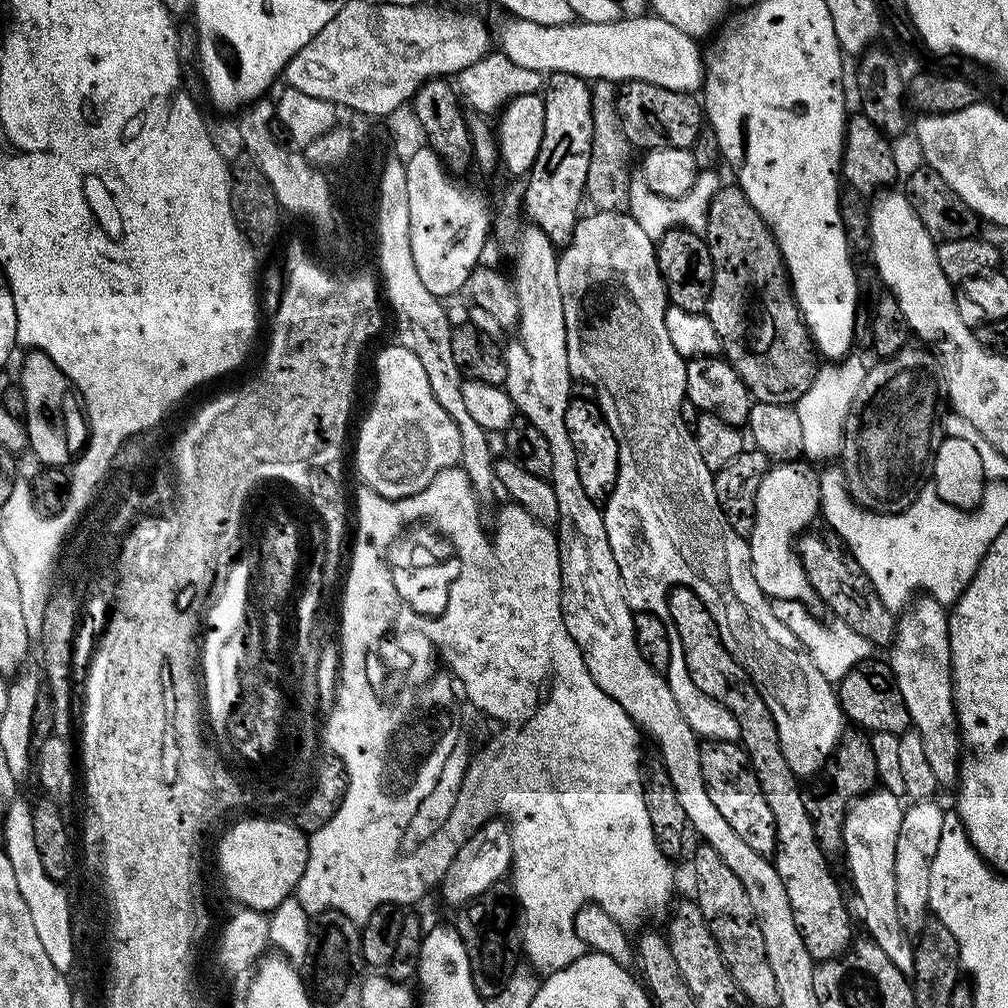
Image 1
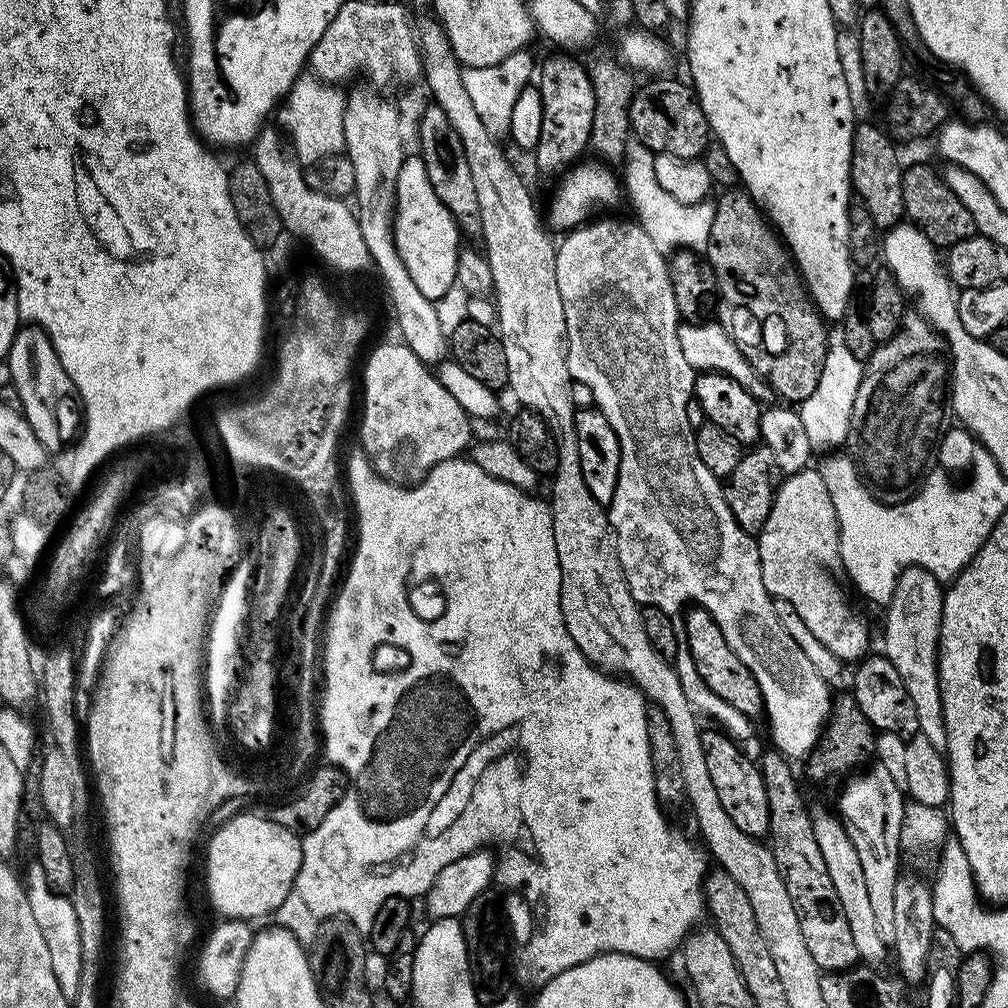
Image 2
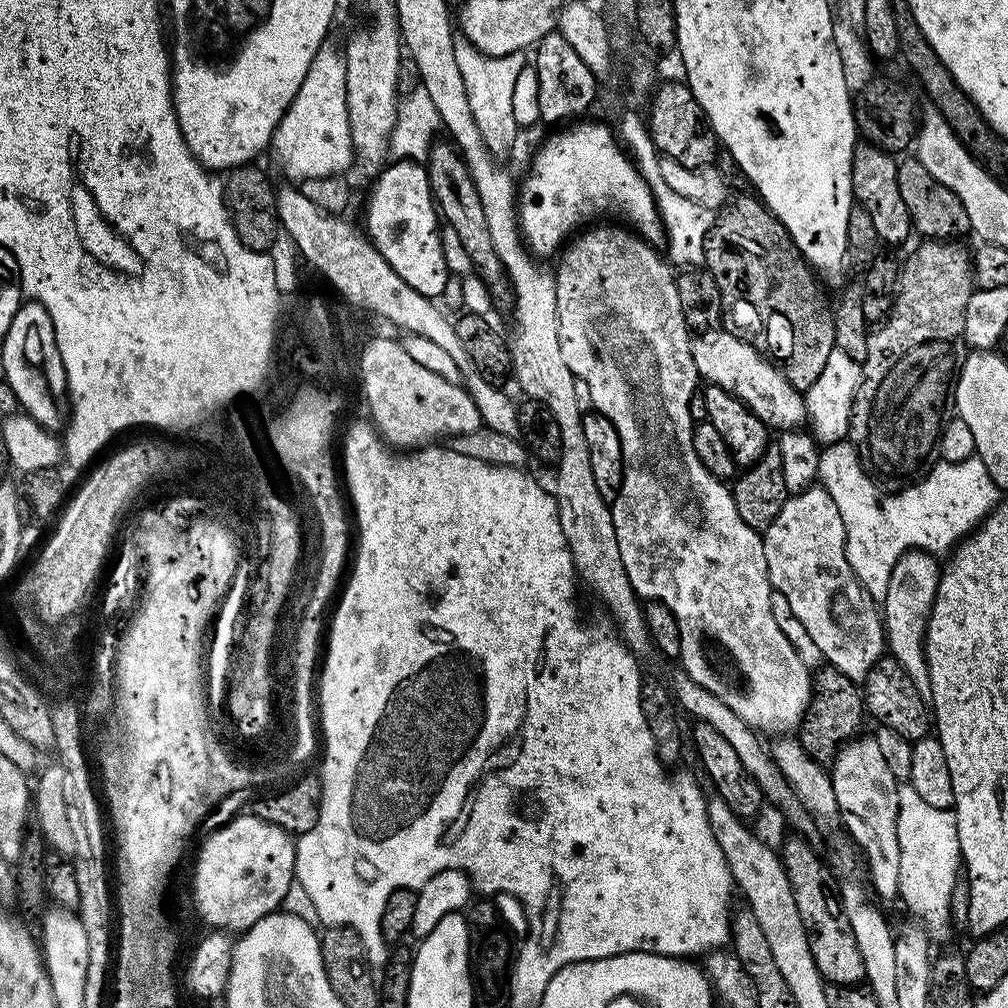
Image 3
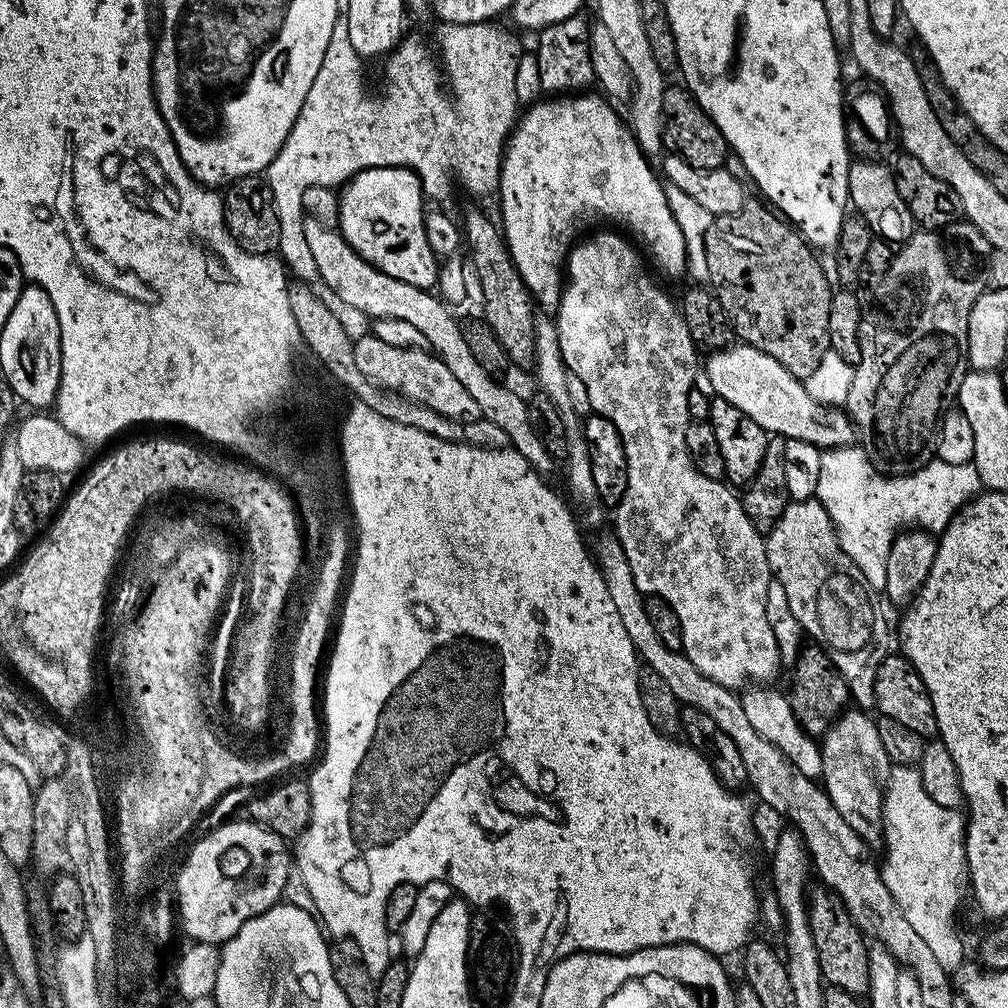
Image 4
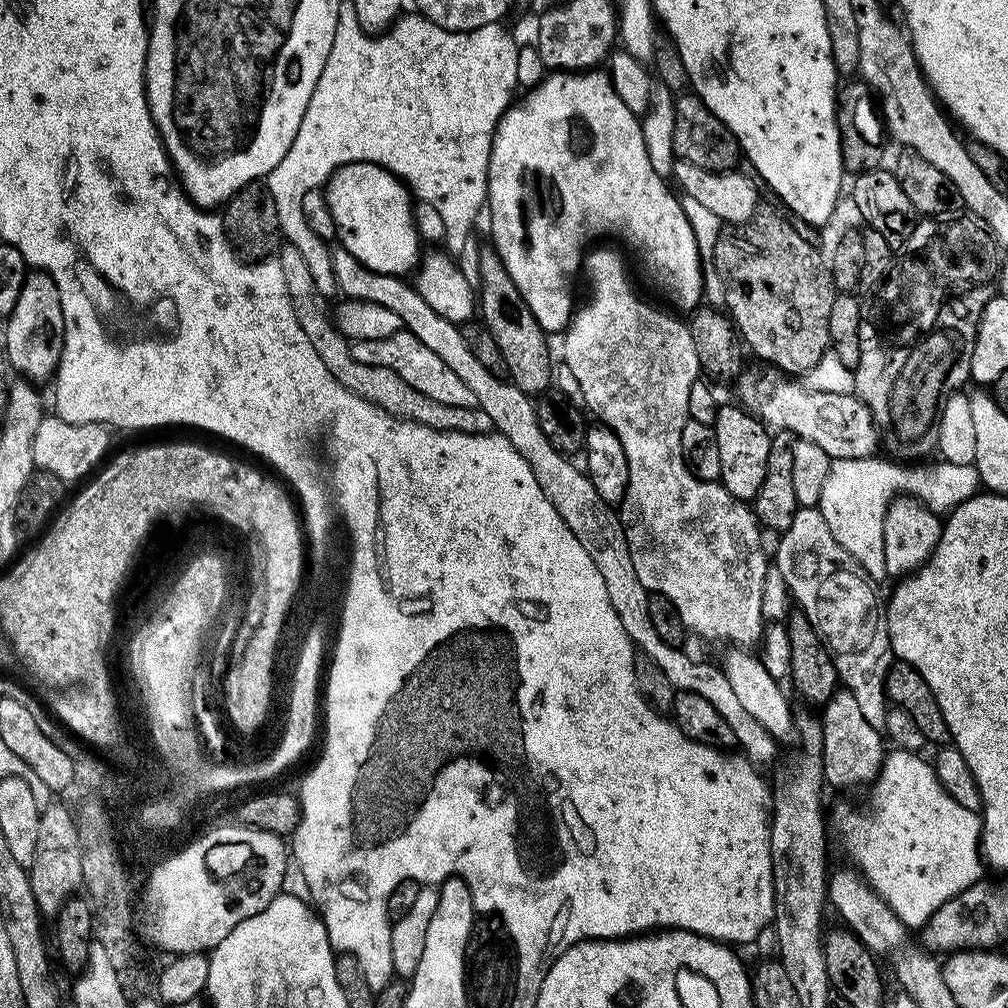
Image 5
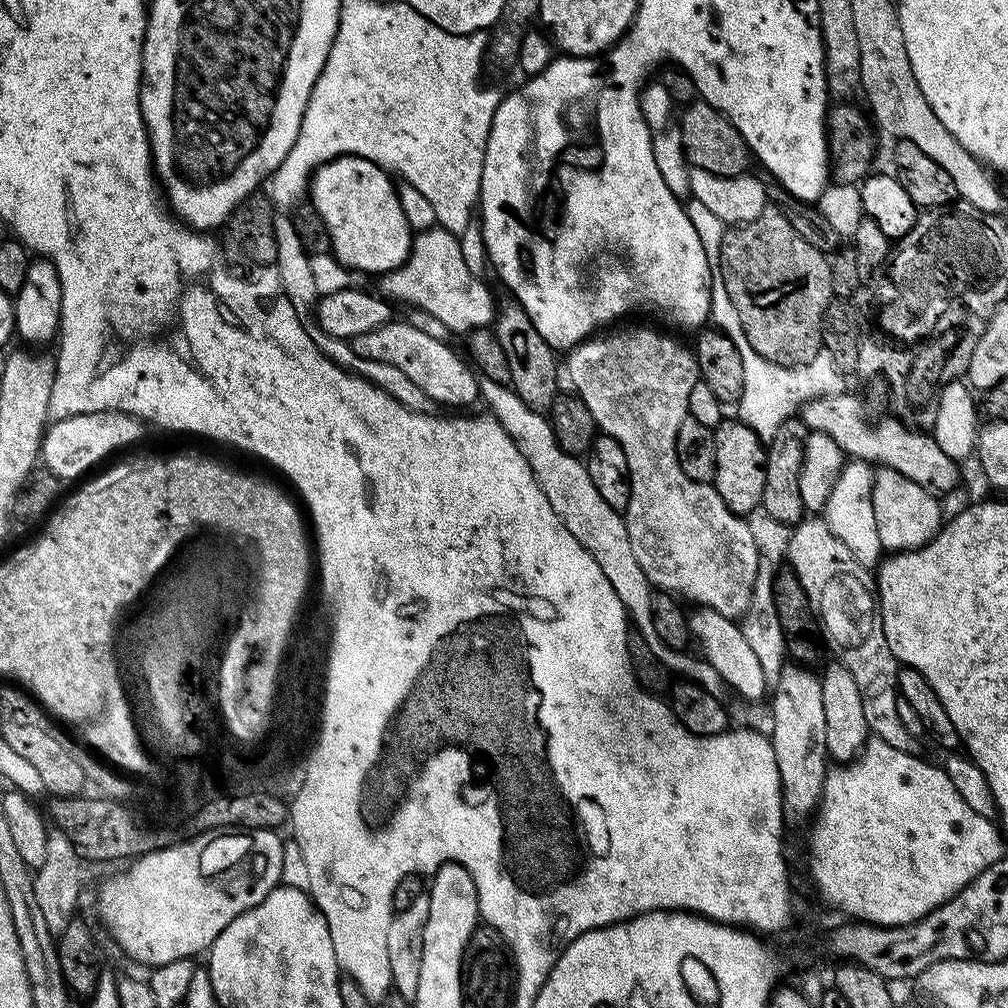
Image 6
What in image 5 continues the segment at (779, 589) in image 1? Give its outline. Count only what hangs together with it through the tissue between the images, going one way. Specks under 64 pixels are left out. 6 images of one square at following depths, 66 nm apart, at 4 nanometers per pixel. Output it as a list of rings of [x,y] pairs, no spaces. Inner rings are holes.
[[[797,507],[794,522],[790,522],[785,532],[779,533],[777,540],[780,541],[776,544],[774,568],[782,574],[795,607],[804,612],[806,618],[810,618],[814,630],[818,630],[820,641],[826,646],[836,667],[839,683],[847,692],[854,694],[866,722],[870,722],[870,726],[883,729],[890,707],[886,694],[886,674],[894,663],[894,657],[888,637],[886,612],[882,607],[882,596],[880,600],[879,594],[876,593],[877,585],[862,570],[862,566],[858,566],[858,562],[854,562],[854,558],[846,554],[842,546],[838,546],[838,538],[830,534],[830,526],[826,526],[826,518],[822,518],[819,507]]]

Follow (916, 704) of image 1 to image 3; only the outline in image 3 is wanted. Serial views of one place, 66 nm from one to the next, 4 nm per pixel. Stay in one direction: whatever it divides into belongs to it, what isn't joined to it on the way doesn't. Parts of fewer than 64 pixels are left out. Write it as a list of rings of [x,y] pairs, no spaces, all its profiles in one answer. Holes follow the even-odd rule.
[[[923,550],[904,552],[890,573],[889,586],[882,601],[886,648],[894,659],[906,670],[910,682],[922,697],[931,697],[930,670],[924,653],[924,631],[928,628],[928,615],[936,601],[942,564],[933,553]]]

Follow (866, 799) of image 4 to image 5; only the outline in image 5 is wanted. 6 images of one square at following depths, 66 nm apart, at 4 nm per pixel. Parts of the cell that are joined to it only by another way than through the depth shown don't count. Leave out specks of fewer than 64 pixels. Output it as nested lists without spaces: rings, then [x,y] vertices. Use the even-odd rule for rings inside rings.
[[[838,690],[822,706],[824,716],[819,717],[822,726],[822,754],[824,755],[824,778],[836,788],[856,788],[859,784],[871,785],[880,774],[880,766],[886,755],[881,729],[870,726],[854,694]]]

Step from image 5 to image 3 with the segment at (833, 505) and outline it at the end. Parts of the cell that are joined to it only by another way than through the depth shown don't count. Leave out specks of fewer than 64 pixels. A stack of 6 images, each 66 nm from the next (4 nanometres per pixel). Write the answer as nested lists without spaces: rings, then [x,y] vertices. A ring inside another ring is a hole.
[[[851,442],[829,443],[820,453],[818,470],[819,483],[828,491],[830,498],[834,498],[834,506],[838,506],[838,514],[842,514],[842,526],[846,526],[844,549],[850,562],[850,570],[854,570],[858,582],[862,582],[862,586],[877,602],[883,601],[894,562],[904,552],[923,550],[933,554],[951,553],[965,536],[991,514],[992,509],[1002,499],[1002,489],[995,484],[986,466],[977,458],[957,464],[933,463],[923,478],[903,487],[906,489],[896,494],[880,490],[875,484],[877,481],[866,471],[856,447]]]

